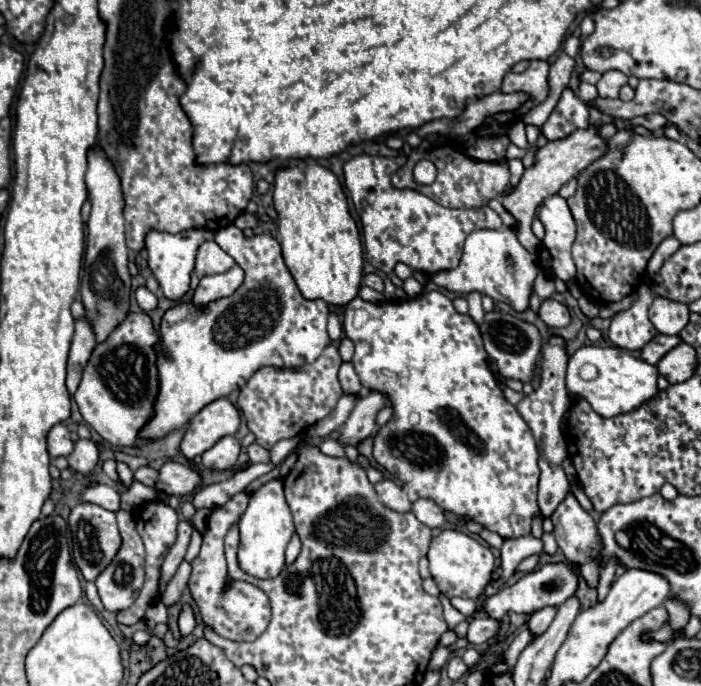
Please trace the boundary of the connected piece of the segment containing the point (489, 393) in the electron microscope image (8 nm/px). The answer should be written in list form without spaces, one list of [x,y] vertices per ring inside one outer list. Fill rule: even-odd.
[[[432,290],[432,292],[424,292],[420,298],[414,298],[414,300],[406,300],[406,302],[402,302],[402,304],[370,304],[370,302],[364,302],[362,298],[354,298],[348,306],[346,306],[346,312],[344,312],[344,332],[346,332],[346,336],[354,342],[354,348],[356,348],[356,354],[354,354],[354,358],[352,358],[352,366],[354,366],[354,370],[356,370],[356,374],[358,374],[358,378],[360,378],[360,382],[362,382],[362,386],[366,388],[366,390],[372,390],[372,392],[380,392],[382,396],[386,396],[386,400],[388,400],[388,404],[392,406],[392,418],[378,430],[378,434],[374,436],[374,460],[386,470],[386,472],[390,472],[396,480],[400,480],[402,484],[408,484],[412,490],[416,490],[418,492],[418,496],[420,498],[430,498],[430,500],[434,500],[442,510],[448,510],[448,512],[454,512],[454,514],[458,514],[458,516],[466,516],[466,518],[470,518],[470,520],[474,520],[474,522],[478,522],[478,524],[482,524],[484,528],[488,528],[488,530],[492,530],[492,532],[496,532],[498,536],[502,536],[502,538],[520,538],[520,536],[528,536],[530,534],[530,526],[532,526],[532,520],[534,518],[542,518],[542,512],[540,512],[540,508],[538,508],[538,502],[536,502],[536,494],[538,494],[538,480],[540,480],[540,468],[538,468],[538,448],[536,448],[536,442],[534,442],[534,436],[532,436],[532,432],[530,432],[530,428],[528,428],[528,424],[522,420],[522,416],[518,414],[518,410],[516,410],[516,406],[512,406],[506,398],[504,398],[504,394],[502,394],[502,390],[500,390],[500,386],[498,386],[498,382],[496,382],[496,378],[492,376],[492,372],[488,370],[488,364],[486,364],[486,350],[484,350],[484,346],[482,346],[482,338],[480,338],[480,330],[478,330],[478,326],[472,322],[472,318],[468,316],[468,314],[458,314],[456,310],[454,310],[454,304],[452,304],[452,300],[448,298],[448,296],[444,296],[442,292],[438,292],[438,290]],[[356,310],[366,310],[368,314],[370,314],[370,318],[368,318],[368,322],[362,326],[362,328],[354,328],[354,324],[352,324],[352,320],[354,320],[354,312]]]

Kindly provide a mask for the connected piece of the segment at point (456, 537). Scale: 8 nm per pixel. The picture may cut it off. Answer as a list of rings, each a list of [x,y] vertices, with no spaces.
[[[442,530],[436,538],[432,538],[428,560],[430,560],[430,574],[434,582],[438,584],[440,592],[448,598],[462,596],[476,600],[490,584],[494,572],[494,556],[490,548],[482,546],[480,542],[458,530]]]

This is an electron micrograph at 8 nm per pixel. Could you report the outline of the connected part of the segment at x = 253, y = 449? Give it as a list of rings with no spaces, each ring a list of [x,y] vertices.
[[[250,444],[250,446],[246,448],[246,452],[248,452],[250,462],[268,462],[268,460],[270,460],[270,452],[264,450],[264,448],[258,446],[258,444]]]

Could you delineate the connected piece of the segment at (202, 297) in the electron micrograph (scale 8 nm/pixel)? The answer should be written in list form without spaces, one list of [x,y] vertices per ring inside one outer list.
[[[234,266],[232,270],[224,272],[224,274],[214,274],[214,276],[204,276],[198,284],[198,288],[194,290],[194,304],[198,308],[204,308],[208,306],[212,300],[218,300],[218,298],[226,298],[226,296],[232,296],[238,286],[244,282],[244,272],[242,268]]]

